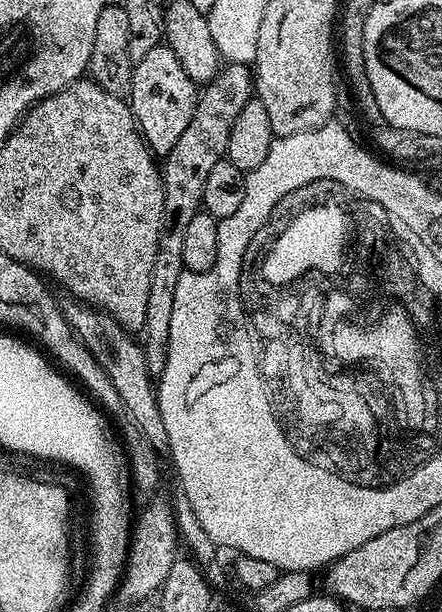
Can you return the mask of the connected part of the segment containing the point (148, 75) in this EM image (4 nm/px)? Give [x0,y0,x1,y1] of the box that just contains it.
[128,45,199,157]

